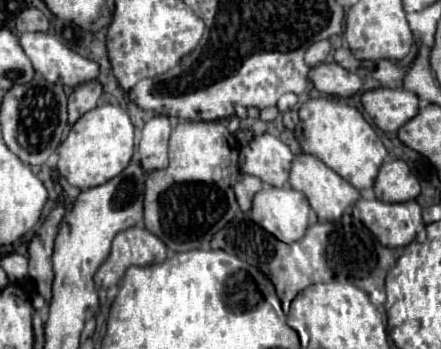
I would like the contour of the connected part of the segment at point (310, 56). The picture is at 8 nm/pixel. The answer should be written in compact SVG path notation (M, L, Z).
M316 41L314 45L310 45L310 49L307 49L304 55L304 61L308 67L314 67L318 63L324 63L324 59L328 57L332 45L330 41Z

